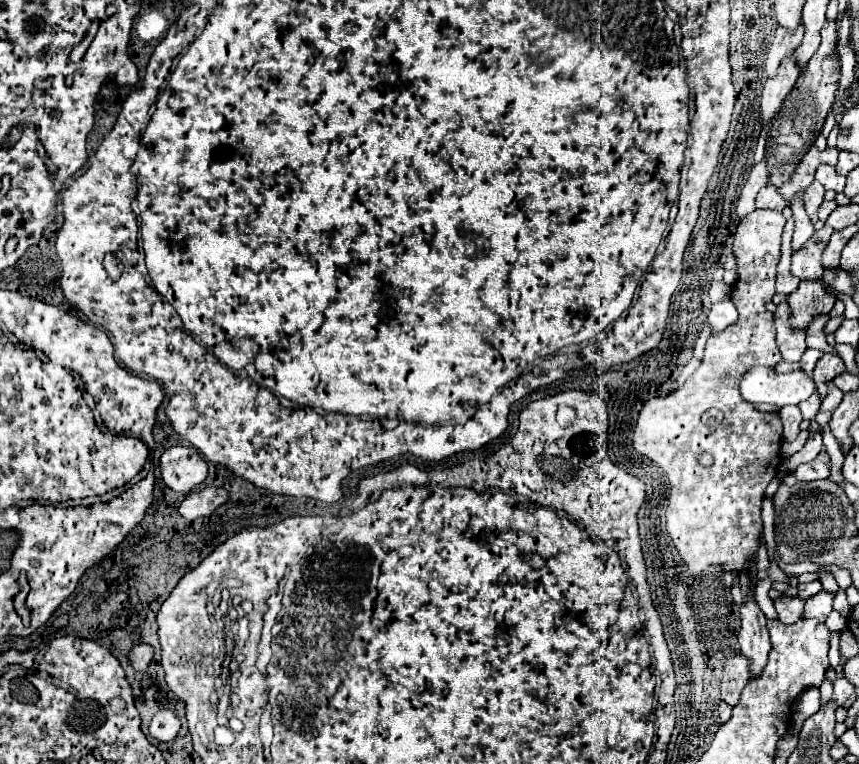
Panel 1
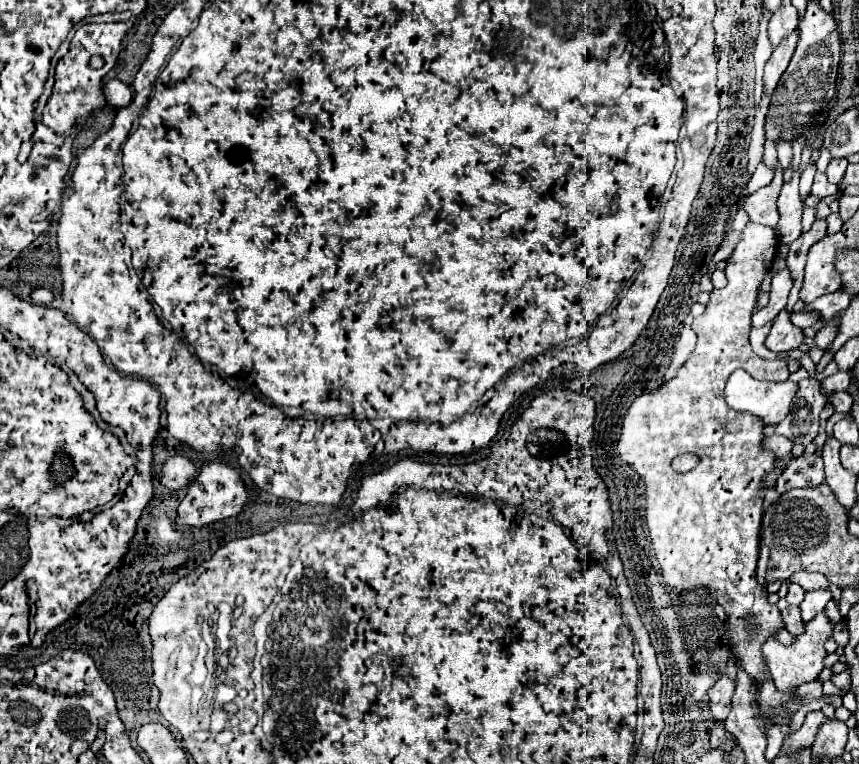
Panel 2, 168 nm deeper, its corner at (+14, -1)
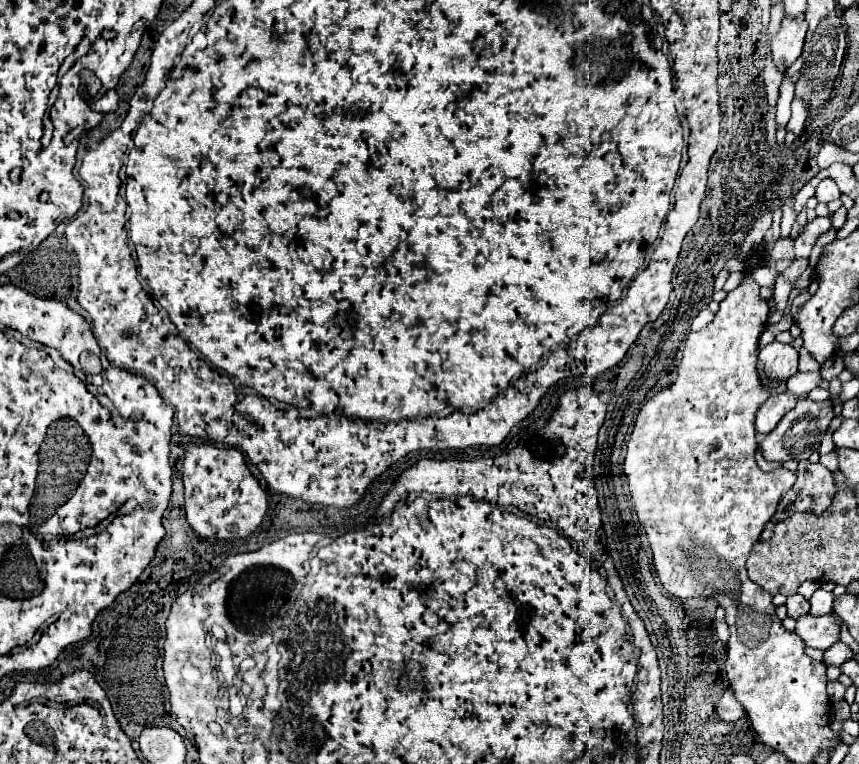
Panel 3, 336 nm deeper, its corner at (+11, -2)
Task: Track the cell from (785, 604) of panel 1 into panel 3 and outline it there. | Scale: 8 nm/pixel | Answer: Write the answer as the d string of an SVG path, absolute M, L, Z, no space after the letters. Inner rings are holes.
M835 613L823 617L803 615L797 619L795 633L803 639L807 647L825 651L831 645L835 645L835 641L841 637L841 623L841 617L837 617Z

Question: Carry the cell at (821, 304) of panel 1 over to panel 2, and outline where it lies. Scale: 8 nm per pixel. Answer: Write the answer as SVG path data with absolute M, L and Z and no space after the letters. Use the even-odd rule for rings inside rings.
M782 310L774 324L772 324L772 330L766 338L766 346L772 350L772 352L788 352L788 350L794 350L800 346L800 342L804 340L804 332L802 328L794 326L792 320L790 320L790 310Z

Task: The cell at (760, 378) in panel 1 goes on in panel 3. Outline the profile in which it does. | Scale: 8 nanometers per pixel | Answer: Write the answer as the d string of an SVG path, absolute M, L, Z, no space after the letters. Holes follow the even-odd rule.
M789 391L771 395L757 411L757 419L755 419L757 433L761 435L771 433L771 429L775 429L775 425L785 417L785 413L789 413L795 407L795 403L797 403L797 397Z

